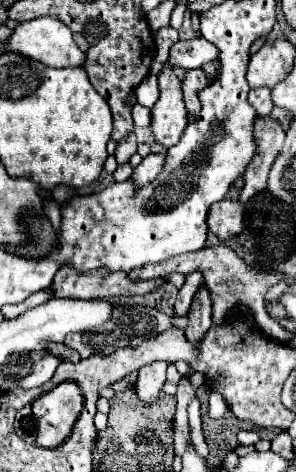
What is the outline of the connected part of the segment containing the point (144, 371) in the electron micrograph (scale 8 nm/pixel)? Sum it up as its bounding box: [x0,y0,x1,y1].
[134,361,170,403]

